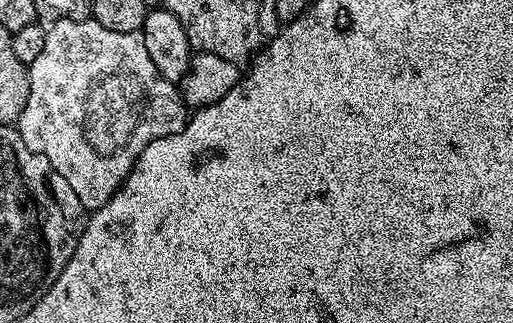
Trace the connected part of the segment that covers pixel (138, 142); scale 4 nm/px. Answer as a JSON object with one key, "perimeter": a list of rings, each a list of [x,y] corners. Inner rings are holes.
{"perimeter":[[[62,18],[51,24],[53,26],[47,27],[48,35],[46,36],[46,44],[42,47],[42,53],[38,56],[38,60],[34,60],[28,66],[30,96],[26,100],[26,108],[20,117],[18,129],[22,140],[26,140],[26,148],[46,156],[46,160],[50,160],[50,164],[56,169],[58,176],[62,176],[62,180],[66,180],[66,184],[70,184],[70,188],[74,188],[74,192],[78,195],[78,200],[83,204],[85,211],[91,212],[99,210],[101,206],[108,203],[110,196],[114,196],[114,192],[118,192],[118,188],[124,183],[126,176],[132,170],[132,166],[138,160],[142,148],[146,148],[146,144],[150,144],[162,136],[178,133],[188,123],[190,110],[184,104],[177,83],[166,80],[162,76],[162,72],[158,72],[158,68],[154,68],[154,60],[150,60],[150,52],[146,52],[143,33],[110,32],[110,28],[102,28],[102,24],[91,20],[75,22],[69,18]]]}

